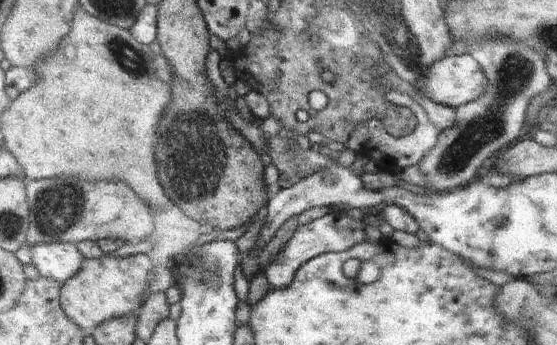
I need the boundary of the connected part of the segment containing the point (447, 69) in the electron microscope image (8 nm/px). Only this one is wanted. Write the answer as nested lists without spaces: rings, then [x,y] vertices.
[[[469,54],[446,55],[430,64],[430,68],[426,68],[426,72],[419,76],[418,84],[414,84],[414,86],[422,98],[456,109],[476,100],[478,96],[482,96],[486,86],[488,86],[488,78],[484,76],[484,72],[482,72],[476,59]]]

